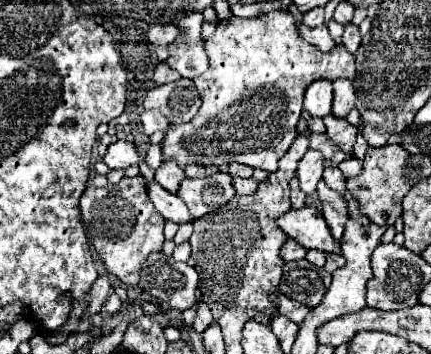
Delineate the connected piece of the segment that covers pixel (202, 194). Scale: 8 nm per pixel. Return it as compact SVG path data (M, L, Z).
M216 172L210 178L184 178L178 188L178 196L190 208L194 218L214 212L236 194L232 176L228 172Z

